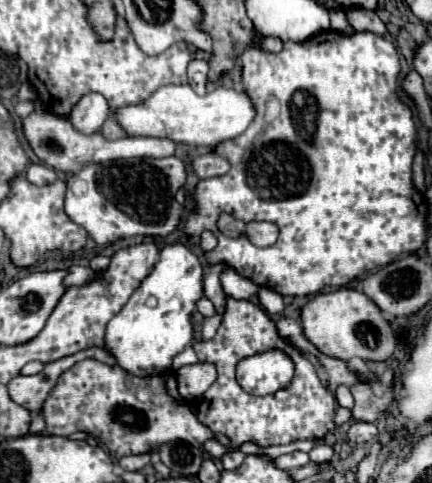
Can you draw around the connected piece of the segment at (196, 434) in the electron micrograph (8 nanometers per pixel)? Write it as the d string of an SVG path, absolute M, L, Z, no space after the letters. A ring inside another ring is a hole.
M92 358L60 374L56 386L44 400L42 414L48 434L70 436L76 430L88 432L96 436L114 458L158 452L162 444L172 440L202 446L216 436L214 430L196 418L192 408L178 394L176 376L172 372L138 378L124 372L120 366L108 366Z

